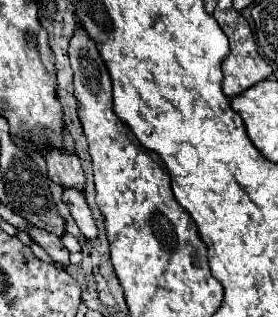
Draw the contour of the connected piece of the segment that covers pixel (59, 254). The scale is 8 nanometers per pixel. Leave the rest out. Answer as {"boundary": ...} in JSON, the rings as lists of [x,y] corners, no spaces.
{"boundary":[[[30,228],[28,230],[28,234],[30,234],[30,238],[32,240],[36,240],[48,254],[50,254],[50,258],[58,264],[62,264],[62,266],[68,266],[70,264],[70,260],[68,260],[68,256],[70,256],[70,252],[64,248],[64,244],[60,242],[60,238],[58,236],[52,236],[50,232],[44,232],[44,230],[40,230],[40,228]]]}

